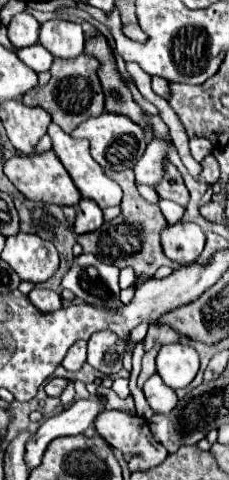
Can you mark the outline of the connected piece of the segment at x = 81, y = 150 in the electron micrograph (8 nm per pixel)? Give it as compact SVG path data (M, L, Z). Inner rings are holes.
M50 124L50 126L48 126L48 136L52 138L52 150L56 152L56 156L60 158L60 162L64 164L64 168L68 170L68 174L72 176L76 188L80 190L80 194L82 194L84 198L94 200L100 208L108 208L108 206L120 204L120 200L122 200L122 190L120 190L120 186L118 186L114 180L110 180L110 178L104 174L104 170L94 162L94 158L90 156L90 142L88 142L88 140L76 140L76 138L72 138L70 134L66 134L66 132L64 132L60 126L56 126L56 124Z

